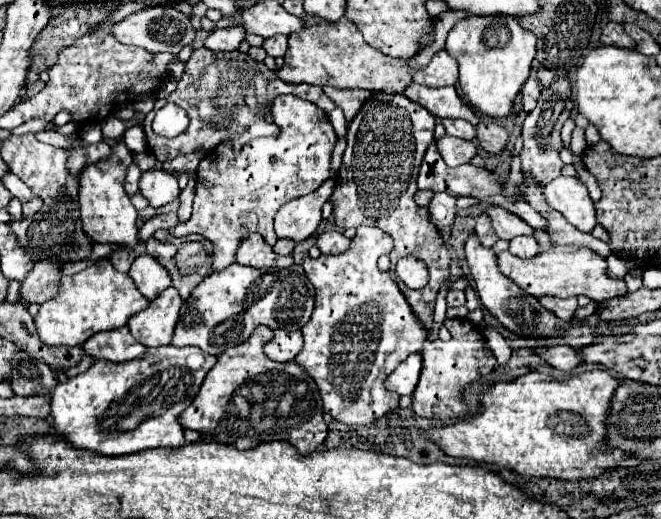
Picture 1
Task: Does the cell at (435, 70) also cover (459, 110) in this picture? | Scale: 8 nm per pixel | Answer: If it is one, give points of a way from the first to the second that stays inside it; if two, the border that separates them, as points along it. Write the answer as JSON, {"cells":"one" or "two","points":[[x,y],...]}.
{"cells":"two","points":[[412,81],[415,81],[417,84],[422,84],[423,86],[428,86],[431,88],[444,88],[445,86],[454,85]]}

